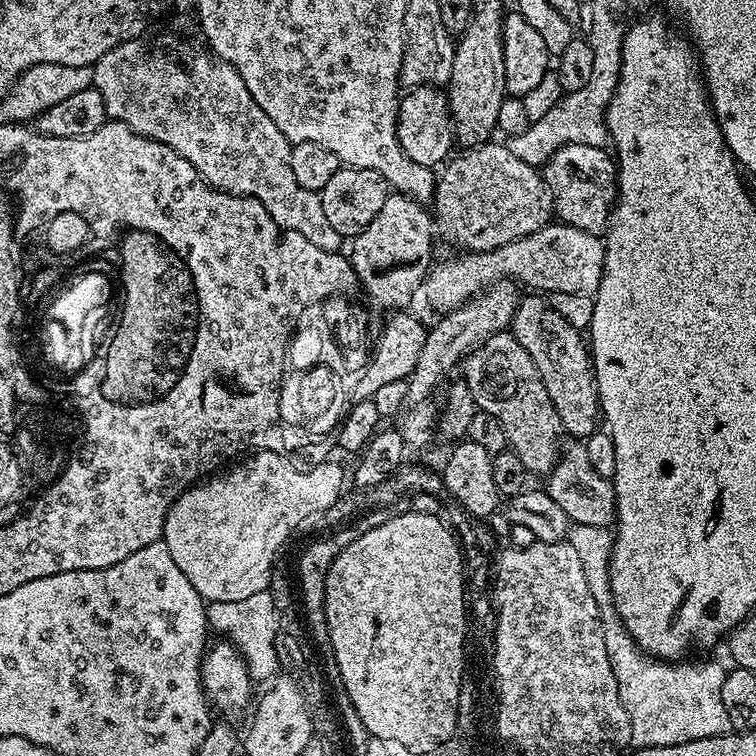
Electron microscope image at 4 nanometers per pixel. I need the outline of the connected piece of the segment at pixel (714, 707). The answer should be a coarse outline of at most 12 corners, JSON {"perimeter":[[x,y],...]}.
{"perimeter":[[577,524],[636,748],[729,735],[723,662],[641,652],[612,604],[608,528]]}

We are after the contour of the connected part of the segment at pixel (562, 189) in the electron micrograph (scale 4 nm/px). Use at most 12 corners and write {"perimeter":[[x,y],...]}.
{"perimeter":[[567,144],[542,166],[555,215],[600,236],[618,199],[607,147]]}

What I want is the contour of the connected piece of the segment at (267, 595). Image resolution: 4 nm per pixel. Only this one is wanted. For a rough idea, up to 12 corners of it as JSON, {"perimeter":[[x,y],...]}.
{"perimeter":[[271,591],[207,605],[254,682],[279,671]]}

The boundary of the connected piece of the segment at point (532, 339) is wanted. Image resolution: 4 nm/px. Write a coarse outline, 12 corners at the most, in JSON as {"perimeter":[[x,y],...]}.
{"perimeter":[[543,295],[514,310],[511,334],[538,366],[561,429],[602,424],[589,345]]}

